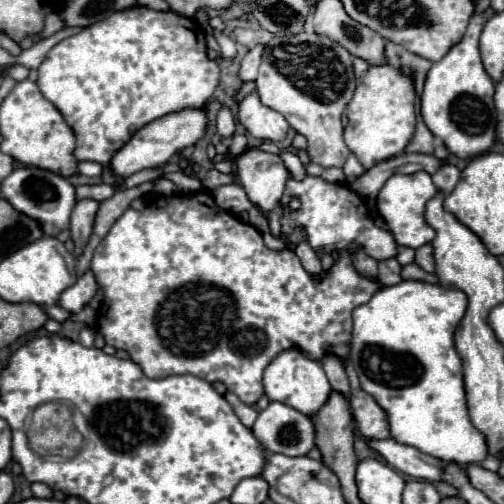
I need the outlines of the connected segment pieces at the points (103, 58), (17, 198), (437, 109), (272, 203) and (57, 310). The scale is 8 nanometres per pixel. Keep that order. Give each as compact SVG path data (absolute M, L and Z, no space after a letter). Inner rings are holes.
M135 5L131 9L125 9L125 11L117 11L109 17L105 17L103 21L99 23L93 23L89 27L85 27L81 33L77 35L71 35L67 39L63 39L61 43L57 43L45 57L45 61L41 63L39 67L39 79L37 79L37 87L39 91L43 93L43 97L47 101L51 101L59 111L61 115L65 117L65 121L71 125L71 129L75 131L75 137L77 137L77 149L75 149L75 157L77 161L95 161L95 163L101 163L101 165L107 165L113 155L133 137L135 131L139 131L143 125L167 115L167 113L173 113L173 111L181 111L187 107L187 103L191 103L191 107L203 107L215 87L219 83L219 65L217 61L211 61L207 57L207 47L205 47L205 29L201 29L195 19L189 19L189 17L183 17L183 15L177 15L175 11L155 11L155 9L149 9L149 7L143 7L143 5Z
M17 167L9 177L1 183L3 197L21 213L37 219L41 227L45 227L45 235L55 237L59 231L63 231L69 223L69 215L75 207L75 187L51 171L37 169L37 167Z
M491 7L473 15L465 39L429 69L421 95L421 115L425 125L445 143L449 153L459 159L471 159L487 153L497 141L497 109L493 101L495 83L483 69L479 57L479 37L493 15L495 11Z
M259 149L245 151L237 157L237 173L249 199L265 211L279 207L285 185L291 179L291 171L279 155Z
M53 305L53 307L43 307L45 309L45 313L51 317L51 319L55 319L55 321L59 321L59 323L63 323L63 321L67 321L69 317L71 317L71 313L69 311L65 311L63 307L59 307L59 305Z

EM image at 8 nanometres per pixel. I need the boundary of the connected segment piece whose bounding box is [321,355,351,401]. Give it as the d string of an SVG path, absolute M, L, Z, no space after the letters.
M327 355L327 357L321 361L321 365L323 365L325 373L327 373L327 379L329 379L333 391L341 393L341 395L349 401L349 399L351 399L351 395L349 395L351 389L349 389L349 379L347 379L347 373L345 373L345 367L343 367L341 359L337 359L337 357L333 357L333 355Z

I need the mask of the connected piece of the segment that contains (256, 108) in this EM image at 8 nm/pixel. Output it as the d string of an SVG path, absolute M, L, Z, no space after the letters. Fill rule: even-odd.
M257 91L245 95L239 103L239 123L245 127L247 135L261 141L279 141L287 135L287 119L261 103Z

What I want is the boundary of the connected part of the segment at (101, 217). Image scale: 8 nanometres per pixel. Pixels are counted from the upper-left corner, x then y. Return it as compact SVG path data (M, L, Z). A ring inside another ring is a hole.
M143 183L139 187L133 187L133 189L125 189L125 191L117 191L113 197L105 199L101 205L99 205L99 211L97 211L97 219L95 219L95 229L93 229L93 235L97 239L103 239L109 229L113 227L113 223L123 215L123 211L131 205L133 199L137 197L143 197L145 193L149 193L153 189L153 183Z

